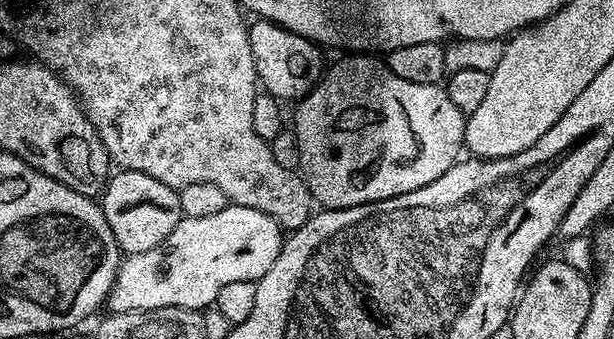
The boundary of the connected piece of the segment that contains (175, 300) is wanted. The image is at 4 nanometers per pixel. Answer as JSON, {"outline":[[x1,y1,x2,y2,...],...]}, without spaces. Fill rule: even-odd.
{"outline":[[227,204,224,211,216,215,208,215,204,219,183,217,176,227,172,227,172,235,164,239,152,251,140,251,127,256,118,266,118,274,114,286,110,289,108,309,116,313,151,313,153,309,197,309,205,311,214,304,216,295,227,283,258,282,272,263,282,253,284,231,264,211,256,211,252,207,240,207]]}

